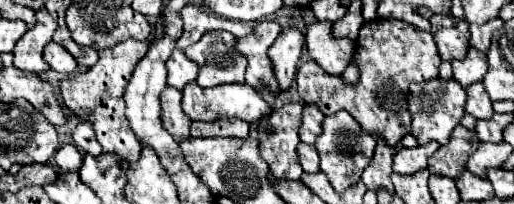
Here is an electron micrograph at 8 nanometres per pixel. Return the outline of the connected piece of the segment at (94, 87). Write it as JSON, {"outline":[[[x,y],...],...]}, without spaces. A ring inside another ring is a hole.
{"outline":[[[126,39],[120,45],[98,51],[100,59],[94,67],[90,67],[84,73],[72,73],[72,75],[64,77],[60,83],[64,107],[70,109],[70,113],[76,113],[82,119],[92,121],[98,143],[102,145],[102,149],[106,153],[116,153],[118,157],[126,159],[128,163],[138,161],[138,153],[142,151],[142,145],[134,131],[130,129],[130,123],[126,121],[122,95],[124,95],[124,87],[126,87],[128,79],[132,77],[134,65],[144,57],[146,49],[148,49],[148,43]]]}

